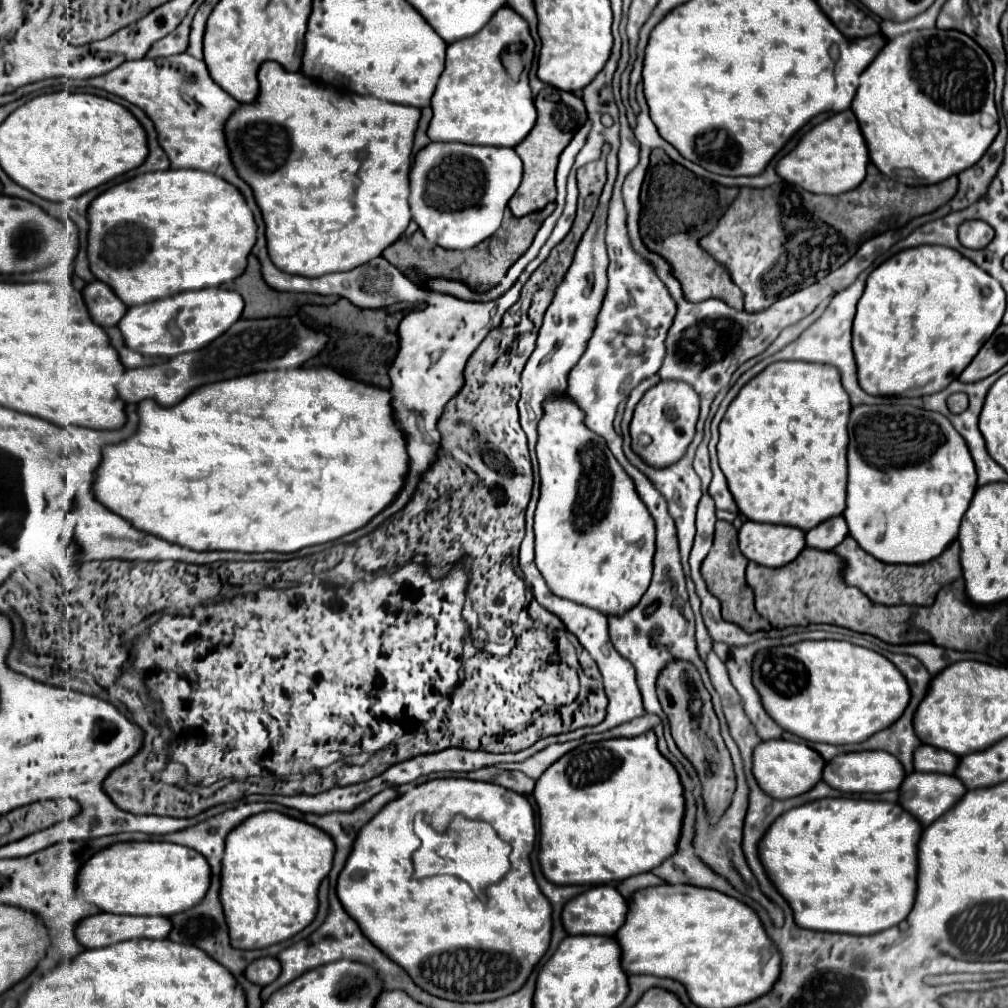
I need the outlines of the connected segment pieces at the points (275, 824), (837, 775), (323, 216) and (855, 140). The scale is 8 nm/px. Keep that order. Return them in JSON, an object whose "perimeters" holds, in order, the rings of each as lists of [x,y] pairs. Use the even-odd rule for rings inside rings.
{"perimeters":[[[[281,812],[247,818],[229,836],[223,856],[221,902],[235,948],[253,950],[283,942],[309,926],[319,908],[319,886],[333,868],[333,838]]],[[[875,750],[875,752],[851,752],[851,754],[841,754],[837,758],[833,758],[831,762],[827,762],[825,770],[823,770],[823,780],[841,792],[889,792],[889,790],[897,790],[901,786],[901,782],[905,780],[905,768],[903,764],[889,752],[883,750]]],[[[263,62],[259,68],[259,96],[257,102],[253,104],[241,104],[235,112],[233,118],[227,120],[225,126],[225,136],[227,136],[227,146],[231,150],[233,164],[239,172],[239,176],[253,188],[255,200],[263,212],[263,220],[267,226],[267,248],[271,254],[271,260],[279,270],[287,270],[289,274],[303,274],[303,276],[323,276],[327,272],[347,272],[351,268],[357,268],[359,264],[365,264],[381,252],[391,246],[393,242],[399,240],[403,230],[407,228],[411,220],[409,212],[409,170],[411,170],[411,150],[413,150],[413,136],[417,130],[417,122],[421,118],[421,110],[415,106],[405,106],[405,104],[391,104],[387,100],[379,100],[373,96],[359,96],[355,92],[345,92],[337,90],[333,86],[319,84],[311,80],[309,76],[301,72],[287,72],[279,62]]],[[[845,110],[807,132],[803,140],[779,160],[777,174],[785,182],[803,186],[807,192],[813,194],[843,194],[863,182],[867,174],[867,164],[869,152],[859,122],[851,110]]]]}

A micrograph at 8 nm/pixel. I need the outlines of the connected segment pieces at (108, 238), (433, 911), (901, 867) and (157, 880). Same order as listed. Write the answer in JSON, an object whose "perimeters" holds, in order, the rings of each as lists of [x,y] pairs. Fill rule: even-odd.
{"perimeters":[[[[163,170],[163,172],[139,174],[135,178],[129,178],[129,182],[121,182],[113,188],[105,190],[101,196],[97,196],[93,200],[93,204],[89,206],[87,214],[89,214],[89,262],[91,262],[91,270],[95,276],[99,276],[99,280],[107,282],[127,306],[137,306],[137,304],[145,304],[151,300],[167,298],[167,296],[173,296],[173,294],[179,294],[185,290],[199,290],[199,288],[209,288],[209,286],[233,282],[235,278],[239,278],[245,272],[247,256],[249,256],[249,252],[257,240],[257,224],[255,224],[251,208],[245,202],[245,196],[235,186],[231,186],[227,180],[223,180],[215,174],[201,172],[201,170]]],[[[439,778],[415,786],[407,794],[389,802],[363,830],[359,832],[353,852],[339,876],[337,896],[347,914],[357,920],[367,938],[383,950],[393,962],[407,970],[417,986],[433,996],[455,1002],[489,1002],[517,992],[533,972],[533,966],[545,956],[551,944],[551,902],[541,892],[533,868],[531,852],[535,848],[537,826],[535,812],[529,800],[499,784],[477,782],[467,778]],[[419,812],[427,812],[437,826],[443,826],[451,814],[467,814],[467,818],[483,818],[495,826],[499,838],[513,846],[511,870],[499,886],[489,886],[487,900],[481,900],[473,888],[457,876],[435,876],[427,880],[413,878],[411,854],[419,848],[419,838],[413,832],[413,818]]],[[[823,798],[777,818],[759,844],[761,862],[793,908],[797,926],[845,934],[877,934],[897,926],[913,908],[917,892],[917,844],[923,826],[899,804],[853,798]]],[[[119,842],[89,858],[79,870],[77,890],[103,912],[131,916],[173,916],[197,906],[211,884],[207,858],[171,842]]]]}

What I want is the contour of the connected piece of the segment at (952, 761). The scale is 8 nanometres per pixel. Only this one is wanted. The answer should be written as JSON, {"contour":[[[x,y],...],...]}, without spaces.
{"contour":[[[919,746],[919,750],[915,750],[915,770],[917,772],[941,772],[941,774],[955,774],[957,770],[957,762],[959,756],[935,748],[935,746]]]}

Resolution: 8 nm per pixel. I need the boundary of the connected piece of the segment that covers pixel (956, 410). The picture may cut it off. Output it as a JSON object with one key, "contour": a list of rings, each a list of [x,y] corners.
{"contour":[[[953,394],[949,400],[947,400],[947,406],[953,414],[961,414],[965,408],[967,408],[967,396],[965,394]]]}

